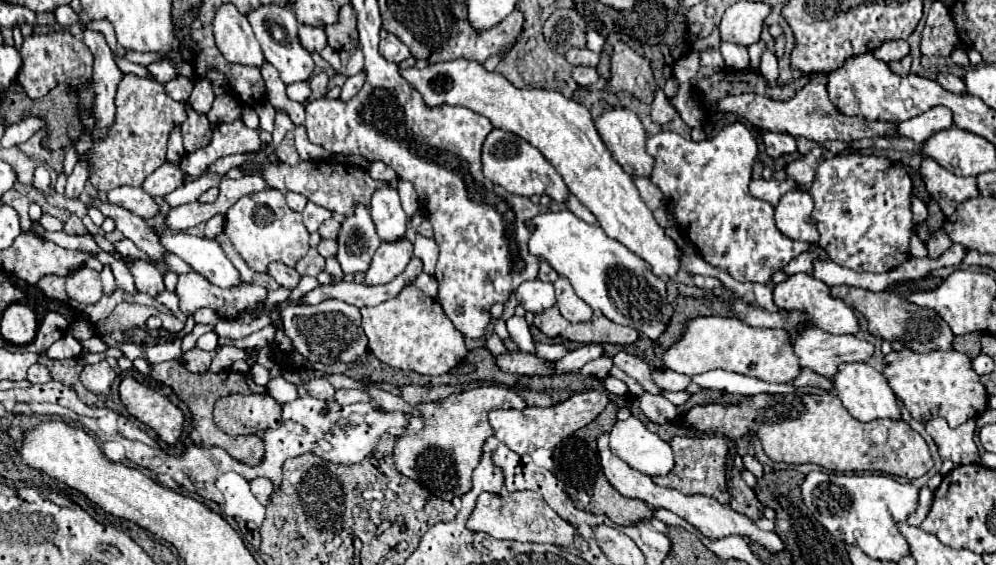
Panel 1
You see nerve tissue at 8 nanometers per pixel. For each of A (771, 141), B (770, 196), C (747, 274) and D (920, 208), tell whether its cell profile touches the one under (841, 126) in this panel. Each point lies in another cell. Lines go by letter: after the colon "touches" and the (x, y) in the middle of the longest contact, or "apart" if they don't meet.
A: touches (779, 132)
B: apart
C: touches (747, 123)
D: apart

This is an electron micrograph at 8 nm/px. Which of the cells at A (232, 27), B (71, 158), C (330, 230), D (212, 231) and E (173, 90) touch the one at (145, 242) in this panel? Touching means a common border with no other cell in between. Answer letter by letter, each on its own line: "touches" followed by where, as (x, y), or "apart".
A: apart
B: apart
C: apart
D: apart
E: apart

